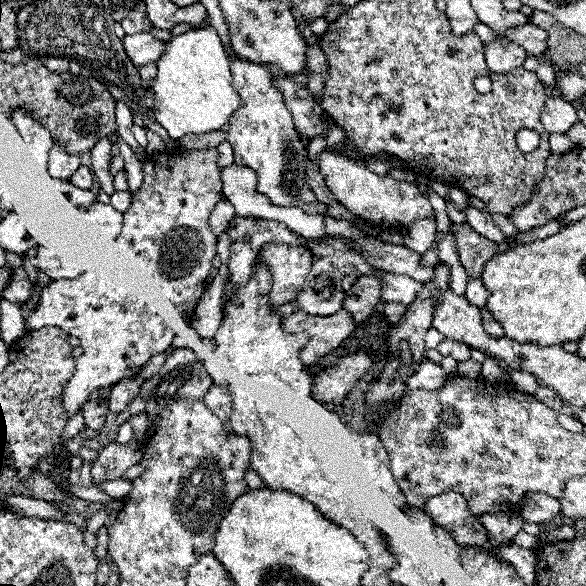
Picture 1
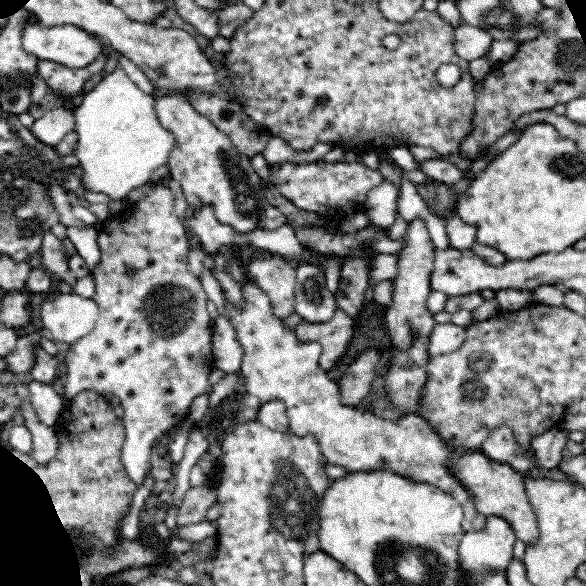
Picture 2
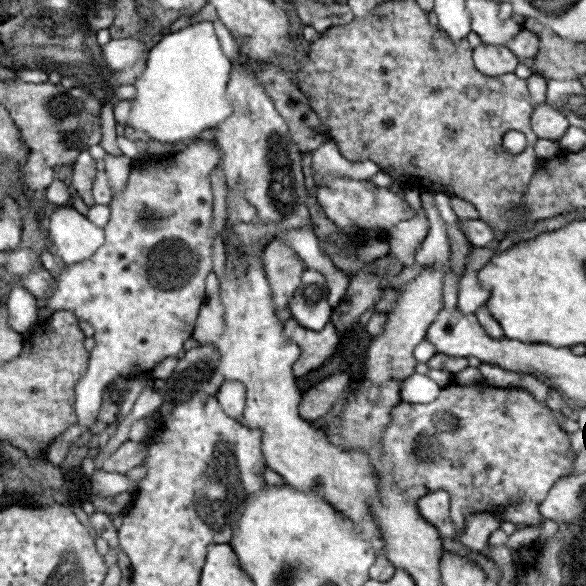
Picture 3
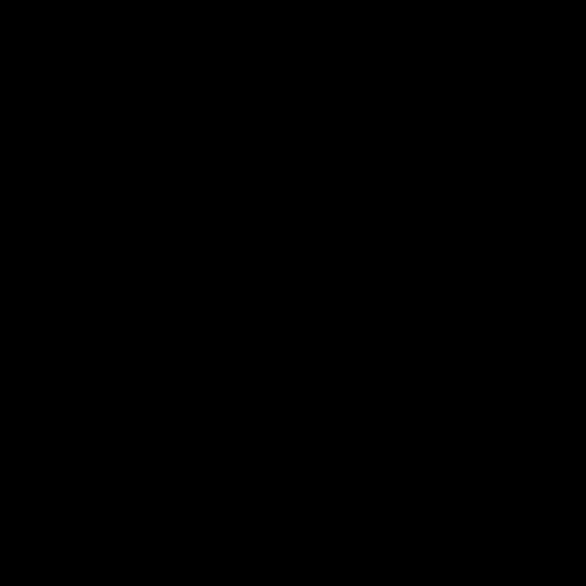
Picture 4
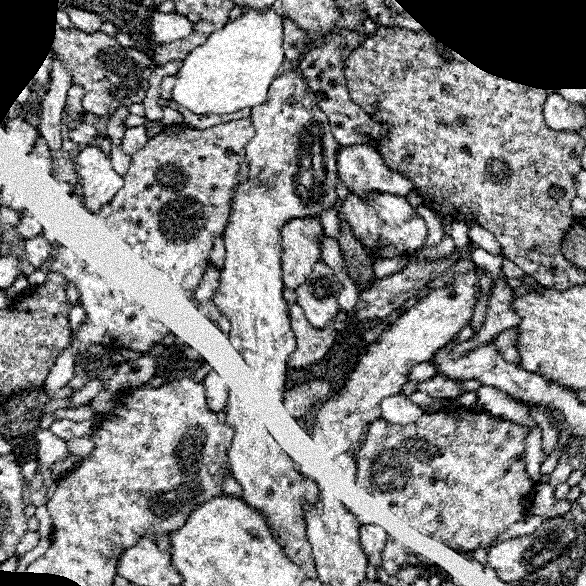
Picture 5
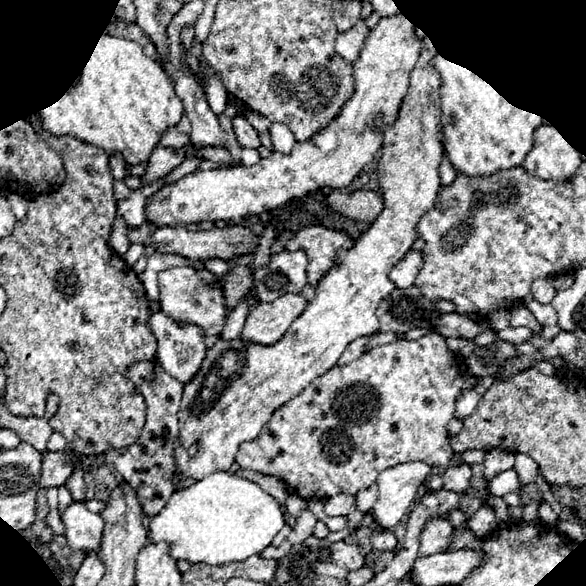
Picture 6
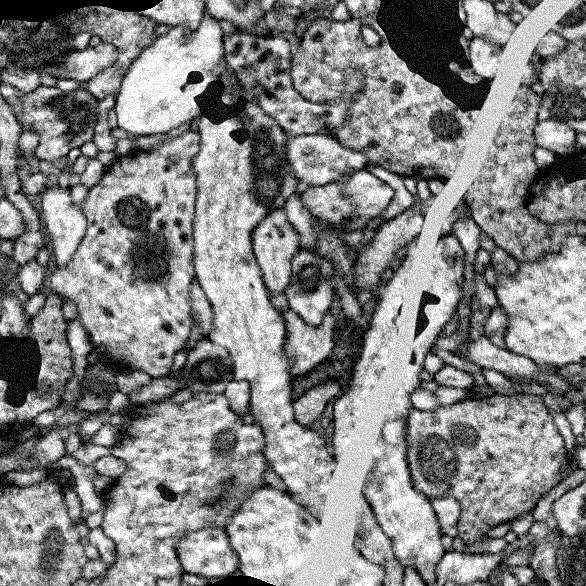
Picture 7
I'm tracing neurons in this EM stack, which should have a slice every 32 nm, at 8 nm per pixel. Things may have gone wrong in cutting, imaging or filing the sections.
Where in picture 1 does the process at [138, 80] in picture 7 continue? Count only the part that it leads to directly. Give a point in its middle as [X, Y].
[194, 93]

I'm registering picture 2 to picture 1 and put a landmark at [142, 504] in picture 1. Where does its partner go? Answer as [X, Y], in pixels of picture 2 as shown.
[237, 533]

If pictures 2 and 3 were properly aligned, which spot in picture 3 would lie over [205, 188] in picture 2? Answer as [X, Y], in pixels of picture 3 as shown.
[247, 164]

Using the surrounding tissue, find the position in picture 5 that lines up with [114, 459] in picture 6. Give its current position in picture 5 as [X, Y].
[349, 40]

